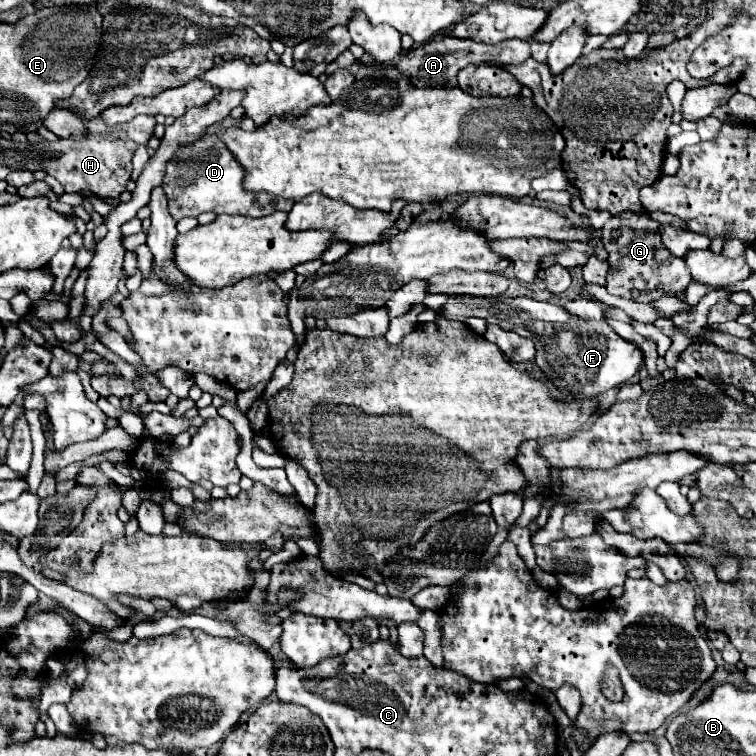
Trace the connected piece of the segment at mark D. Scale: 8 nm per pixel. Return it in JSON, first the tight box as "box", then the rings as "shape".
{"box":[163,134,251,220],"shape":[[[205,134],[197,142],[183,146],[173,160],[169,160],[169,170],[163,180],[163,190],[169,198],[169,212],[175,220],[197,218],[201,212],[215,214],[247,214],[251,216],[251,196],[241,192],[241,166],[217,136]]]}

